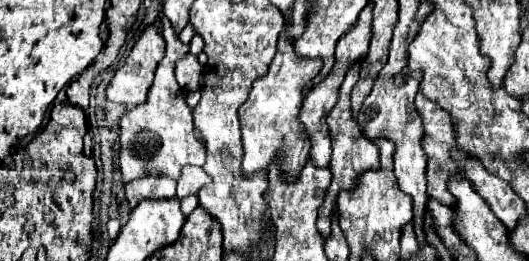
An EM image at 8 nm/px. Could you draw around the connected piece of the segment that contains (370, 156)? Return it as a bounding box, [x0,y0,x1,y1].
[318,60,380,238]

